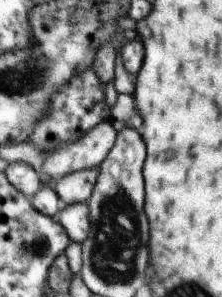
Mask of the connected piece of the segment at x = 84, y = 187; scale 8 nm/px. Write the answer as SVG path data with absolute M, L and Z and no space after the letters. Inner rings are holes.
M102 168L79 170L59 179L56 189L66 204L90 202L99 182Z

